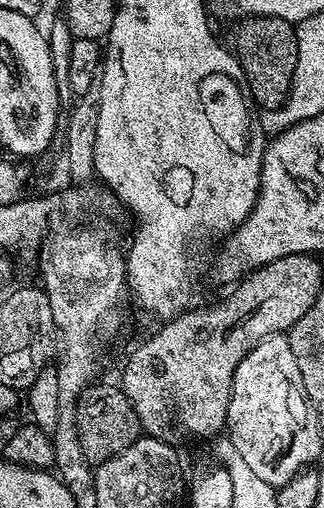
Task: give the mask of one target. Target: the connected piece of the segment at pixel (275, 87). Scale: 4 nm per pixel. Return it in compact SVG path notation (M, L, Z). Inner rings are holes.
M249 16L236 32L236 60L246 74L252 102L260 110L280 107L292 89L294 66L298 66L296 29L290 22L273 16Z

